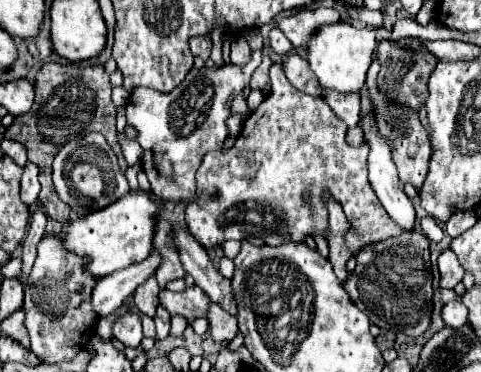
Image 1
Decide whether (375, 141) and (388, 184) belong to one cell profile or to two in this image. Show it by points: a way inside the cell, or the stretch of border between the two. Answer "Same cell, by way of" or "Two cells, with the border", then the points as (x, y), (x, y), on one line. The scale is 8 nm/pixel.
Same cell, by way of (382, 163)

